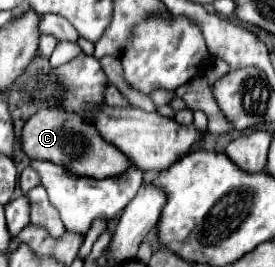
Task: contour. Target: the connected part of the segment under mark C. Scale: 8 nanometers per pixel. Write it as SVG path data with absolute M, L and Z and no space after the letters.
M40 108L22 128L22 150L30 160L48 160L60 164L74 174L90 176L90 178L110 178L122 174L126 166L132 166L124 154L114 150L116 146L104 142L98 136L98 130L92 124L86 124L80 114L64 112L64 110L44 110Z

